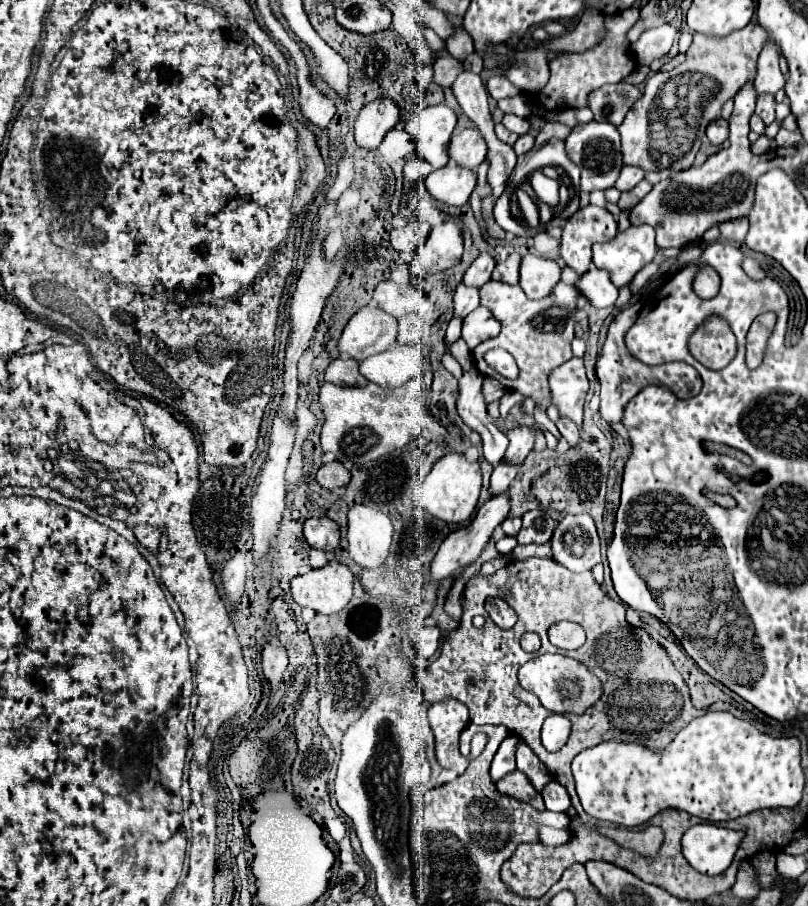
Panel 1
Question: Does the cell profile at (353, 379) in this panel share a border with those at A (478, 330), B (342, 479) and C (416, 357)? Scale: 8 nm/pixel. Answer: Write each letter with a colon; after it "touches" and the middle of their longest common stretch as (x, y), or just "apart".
A: apart
B: apart
C: touches (361, 373)

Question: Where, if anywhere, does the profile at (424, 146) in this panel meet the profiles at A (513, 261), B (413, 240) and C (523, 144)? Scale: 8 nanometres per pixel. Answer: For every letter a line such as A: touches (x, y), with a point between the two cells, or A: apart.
A: apart
B: apart
C: apart

